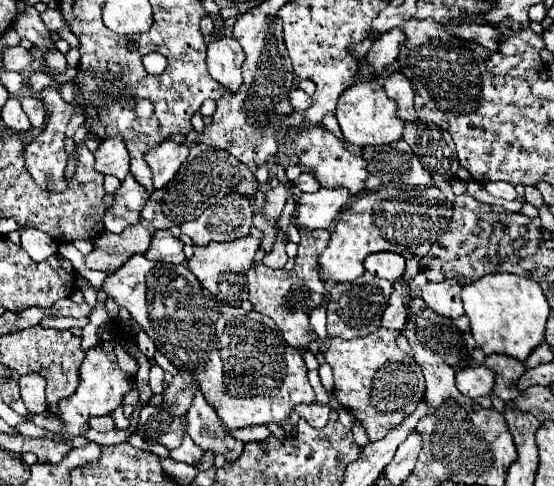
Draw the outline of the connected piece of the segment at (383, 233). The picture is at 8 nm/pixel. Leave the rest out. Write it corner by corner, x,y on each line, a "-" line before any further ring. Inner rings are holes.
438,187
424,189
378,189
354,197
342,211
328,247
320,255
320,273
324,281
352,283
360,277
364,269
364,259
372,253
408,251
412,257
422,259
432,243
444,235
452,219
452,205
446,201

